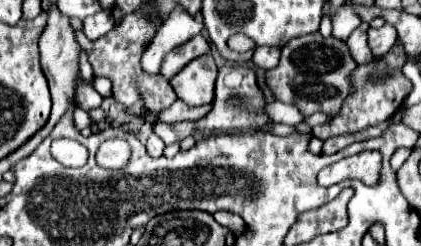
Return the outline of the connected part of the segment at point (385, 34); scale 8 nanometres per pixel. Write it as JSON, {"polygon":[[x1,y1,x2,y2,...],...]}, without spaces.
{"polygon":[[385,24,383,28,369,28,369,48,375,56,381,56,391,50,391,46,397,40,397,30,391,24]]}

